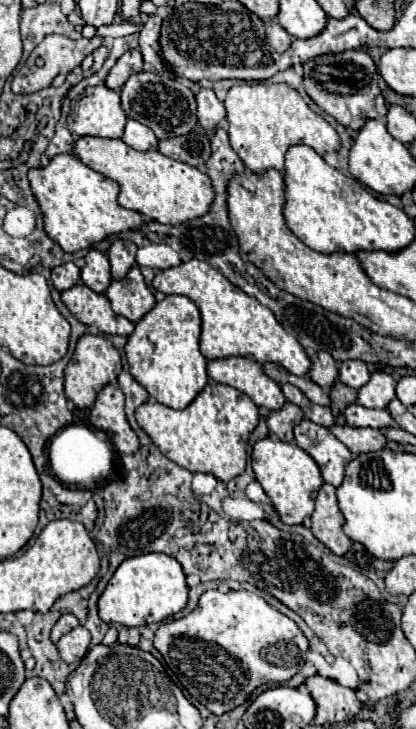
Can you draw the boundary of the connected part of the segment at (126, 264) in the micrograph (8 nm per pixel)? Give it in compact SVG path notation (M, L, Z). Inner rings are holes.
M116 239L108 251L108 261L112 267L114 279L124 279L130 267L136 263L136 245L126 239Z

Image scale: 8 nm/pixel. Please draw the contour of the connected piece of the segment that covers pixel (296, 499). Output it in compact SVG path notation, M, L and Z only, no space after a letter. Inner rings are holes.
M266 437L254 445L252 469L256 473L256 481L270 497L274 509L278 511L284 523L300 525L304 523L306 517L312 515L312 507L316 503L316 491L320 491L324 479L320 475L316 461L304 449L300 449L296 443L272 441L270 437Z

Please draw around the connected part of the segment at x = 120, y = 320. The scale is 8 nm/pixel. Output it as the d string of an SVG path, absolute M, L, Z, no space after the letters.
M74 285L62 293L64 305L84 325L96 325L104 335L132 335L134 323L112 311L110 301L102 293L94 293L86 285Z

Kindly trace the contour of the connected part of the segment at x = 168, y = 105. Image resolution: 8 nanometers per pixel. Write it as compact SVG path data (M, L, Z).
M142 71L134 73L126 85L120 91L122 97L122 109L126 111L128 119L140 121L146 127L150 127L158 139L168 139L168 137L178 137L190 133L196 123L196 95L192 91L192 85L168 75L156 75L152 71Z

